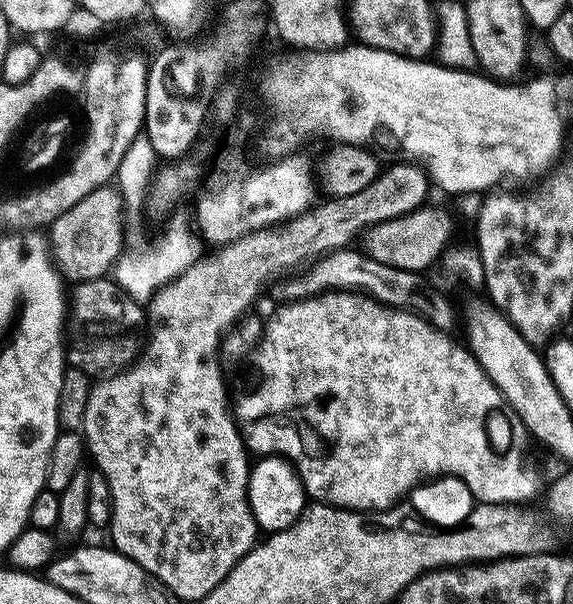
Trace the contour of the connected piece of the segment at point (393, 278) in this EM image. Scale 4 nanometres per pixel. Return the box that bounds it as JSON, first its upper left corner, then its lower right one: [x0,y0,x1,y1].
[275,246,415,307]

